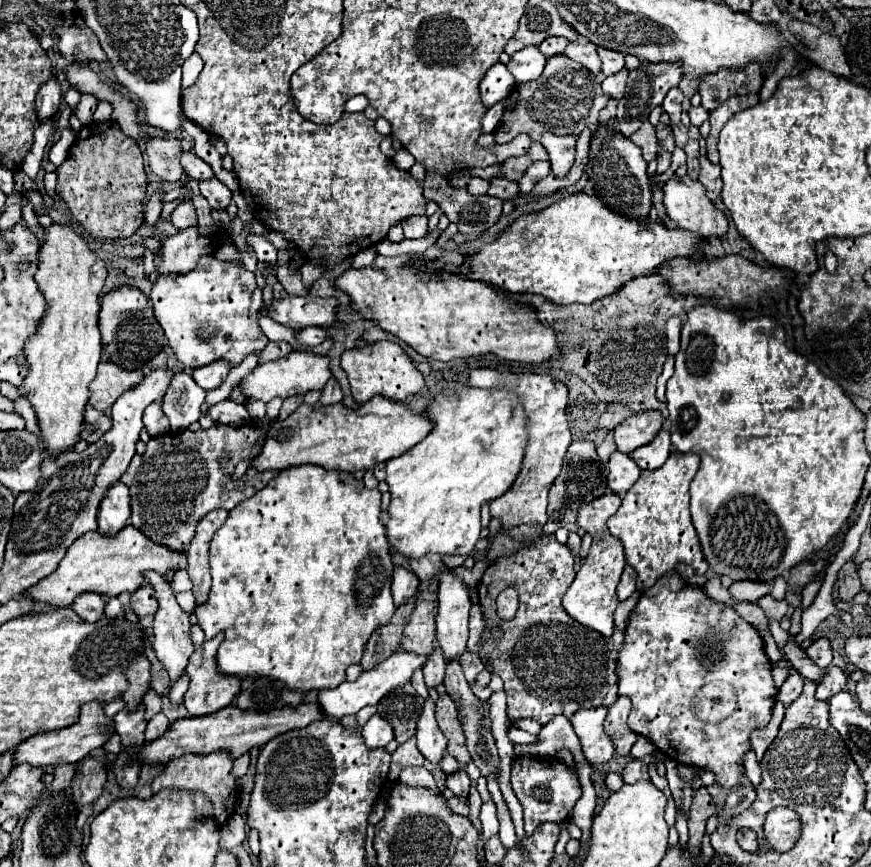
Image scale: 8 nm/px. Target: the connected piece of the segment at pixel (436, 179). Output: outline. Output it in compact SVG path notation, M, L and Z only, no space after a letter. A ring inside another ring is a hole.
M426 172L424 178L423 194L440 206L462 234L482 234L496 224L502 214L502 200L472 196L466 188L452 188L442 176L430 176L430 172Z

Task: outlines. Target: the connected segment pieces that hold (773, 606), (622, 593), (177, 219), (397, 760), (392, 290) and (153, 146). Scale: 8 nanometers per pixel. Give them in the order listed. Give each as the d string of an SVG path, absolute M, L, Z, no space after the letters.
M766 594L758 600L758 606L766 612L766 616L772 620L782 620L786 616L786 610L788 610L788 602L786 600L774 600L772 594Z
M626 566L624 568L624 574L622 574L622 578L620 578L620 584L618 584L618 598L620 600L626 600L626 598L630 598L630 594L636 590L636 572L630 568L630 566Z
M186 200L186 202L180 202L178 208L172 212L170 222L172 222L178 230L196 226L196 210L194 210L192 202L188 202L188 200Z
M416 738L400 744L396 748L396 752L392 754L392 764L390 764L390 774L388 778L390 780L398 780L400 772L406 768L406 766L422 766L424 764L424 756L420 754L420 750L416 748Z
M418 254L396 256L396 258L376 256L372 266L348 268L340 278L336 278L334 286L350 296L352 310L358 312L364 320L372 320L384 332L394 334L396 338L400 338L408 346L412 346L418 354L432 358L432 360L448 362L454 358L496 354L504 360L538 364L538 362L550 360L560 354L558 342L556 342L556 332L552 328L546 328L544 324L540 324L536 318L536 312L530 306L512 302L508 296L496 292L486 282L468 280L468 278L464 280L462 276L454 276L446 270L434 272L434 270L426 268L426 264L428 264L428 260L424 260Z
M176 138L146 140L146 154L152 172L168 182L178 182L178 174L182 174L180 152L180 140Z

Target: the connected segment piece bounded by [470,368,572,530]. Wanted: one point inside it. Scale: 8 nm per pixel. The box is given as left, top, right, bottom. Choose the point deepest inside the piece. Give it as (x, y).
(544, 399)

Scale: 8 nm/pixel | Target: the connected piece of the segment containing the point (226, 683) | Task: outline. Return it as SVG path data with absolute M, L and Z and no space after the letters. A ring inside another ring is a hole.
M222 634L214 636L212 640L206 640L204 644L196 646L192 656L190 656L190 662L188 662L188 674L190 674L190 688L184 696L184 706L186 710L190 712L190 716L206 716L206 714L214 714L222 708L226 708L234 696L240 692L240 684L242 684L242 678L236 678L236 676L226 676L222 672L218 672L218 664L216 664L216 652L218 652L218 646L220 642L224 640Z

